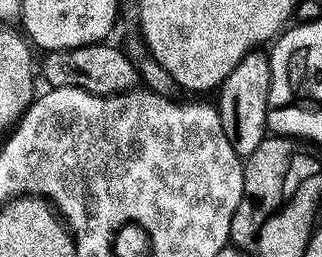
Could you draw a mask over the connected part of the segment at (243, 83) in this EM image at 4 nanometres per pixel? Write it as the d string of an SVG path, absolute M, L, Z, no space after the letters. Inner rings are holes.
M253 51L245 55L226 75L226 79L220 85L218 96L220 101L215 102L220 118L222 119L222 131L226 131L226 139L230 139L230 147L242 159L247 159L262 143L268 129L268 92L270 91L270 63L268 53Z

